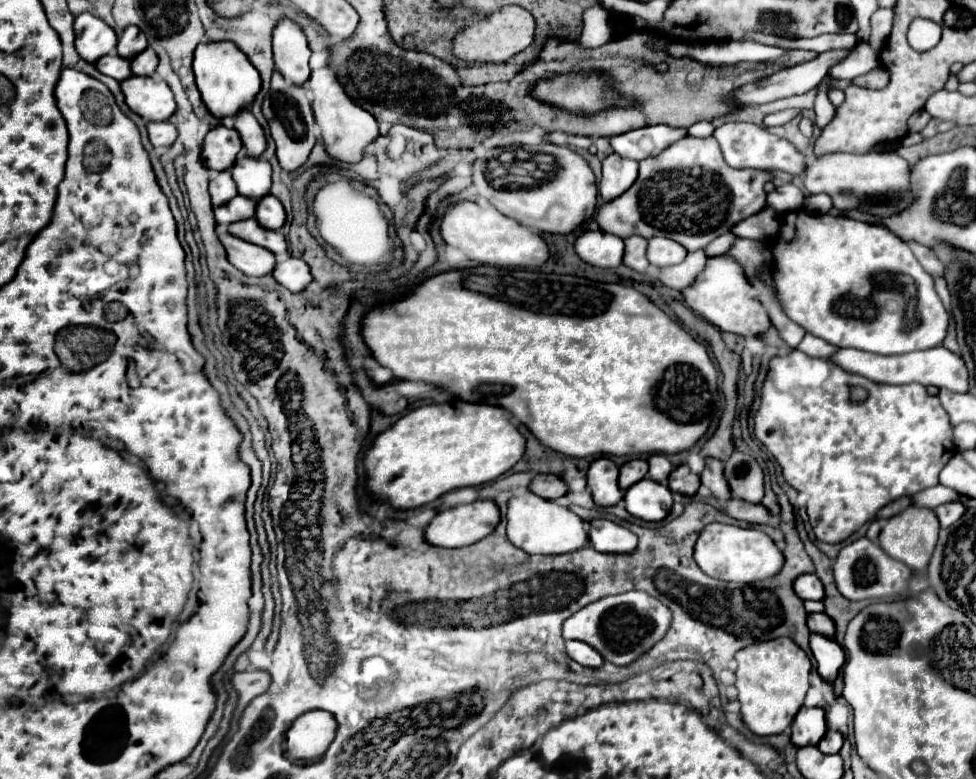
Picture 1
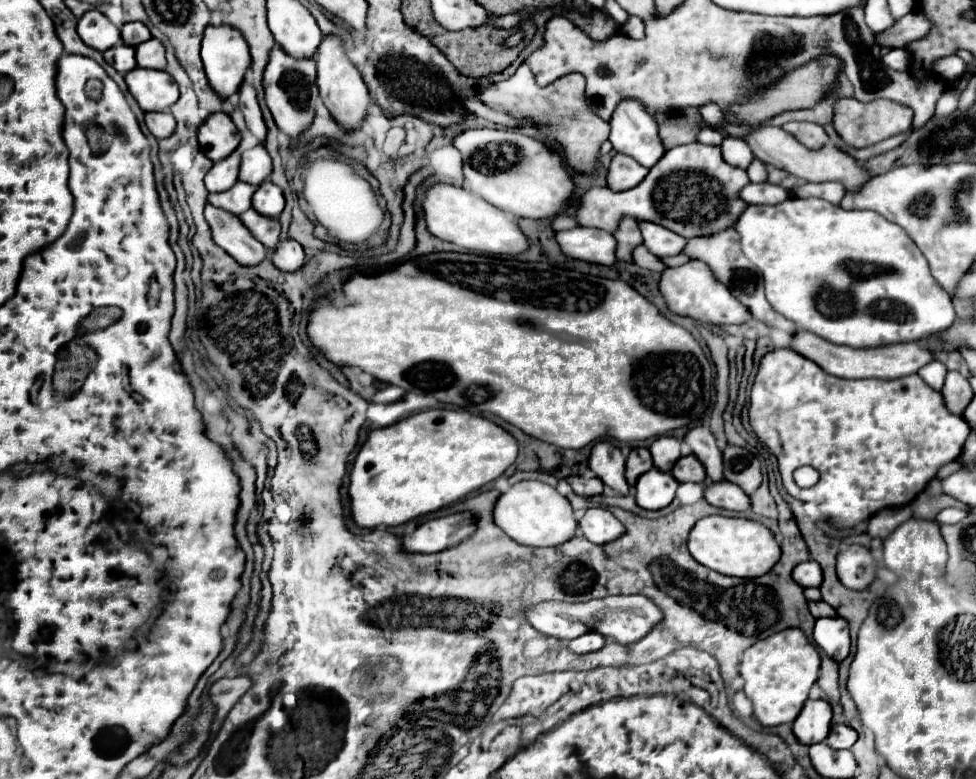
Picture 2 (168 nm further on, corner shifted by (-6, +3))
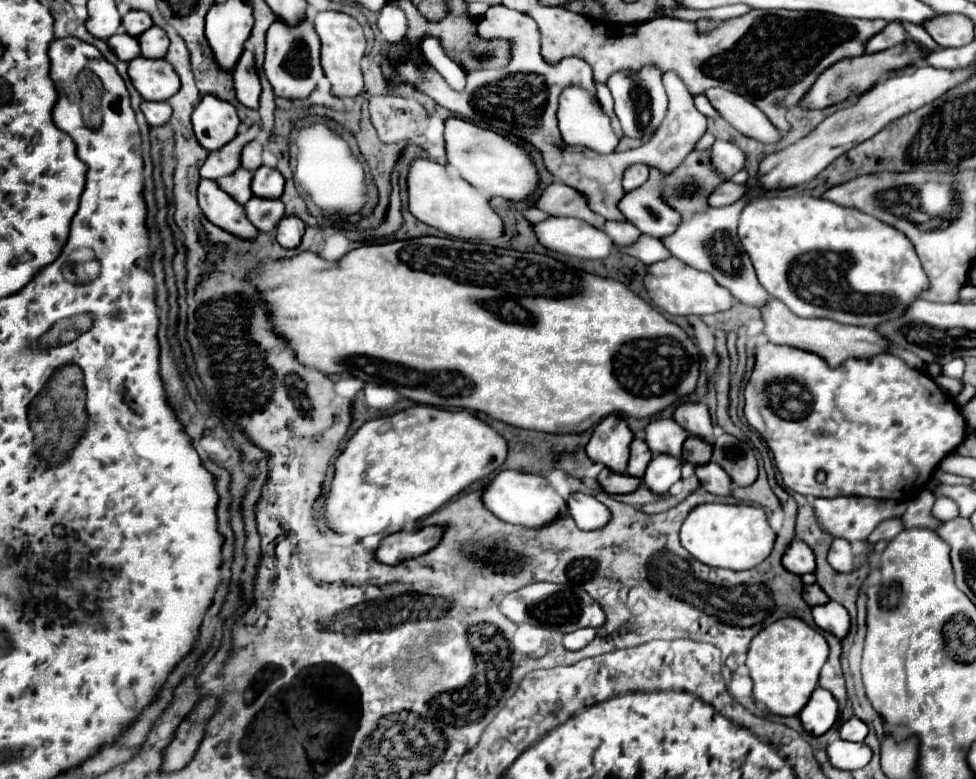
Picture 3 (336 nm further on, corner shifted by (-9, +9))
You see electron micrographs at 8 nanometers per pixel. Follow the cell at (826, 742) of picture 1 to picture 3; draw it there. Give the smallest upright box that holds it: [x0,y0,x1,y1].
[838,716,868,742]

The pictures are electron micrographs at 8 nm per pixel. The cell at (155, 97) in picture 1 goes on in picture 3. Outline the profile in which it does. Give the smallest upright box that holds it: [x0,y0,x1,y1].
[128,58,180,102]

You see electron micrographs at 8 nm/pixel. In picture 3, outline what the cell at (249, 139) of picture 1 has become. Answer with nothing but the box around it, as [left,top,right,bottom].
[232,50,260,110]

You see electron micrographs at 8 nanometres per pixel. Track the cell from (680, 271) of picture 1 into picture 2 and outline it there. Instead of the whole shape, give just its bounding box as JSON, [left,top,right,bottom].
[633,244,665,272]

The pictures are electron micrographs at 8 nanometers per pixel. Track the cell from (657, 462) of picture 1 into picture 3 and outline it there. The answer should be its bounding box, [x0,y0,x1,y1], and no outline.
[644,420,690,458]

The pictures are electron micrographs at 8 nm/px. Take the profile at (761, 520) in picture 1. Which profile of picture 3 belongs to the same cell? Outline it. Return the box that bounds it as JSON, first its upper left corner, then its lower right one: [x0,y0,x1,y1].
[696,462,732,496]

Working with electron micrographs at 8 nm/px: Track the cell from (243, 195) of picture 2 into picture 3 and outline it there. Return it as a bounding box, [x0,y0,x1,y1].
[218,168,252,204]

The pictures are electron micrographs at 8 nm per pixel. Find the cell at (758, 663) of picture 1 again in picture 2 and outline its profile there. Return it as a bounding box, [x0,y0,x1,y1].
[741,628,821,726]

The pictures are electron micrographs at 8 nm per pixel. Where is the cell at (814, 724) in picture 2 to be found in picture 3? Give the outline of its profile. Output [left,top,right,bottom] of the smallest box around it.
[800,688,838,736]

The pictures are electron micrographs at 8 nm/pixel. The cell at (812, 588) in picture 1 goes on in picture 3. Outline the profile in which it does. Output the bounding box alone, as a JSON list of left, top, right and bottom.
[782,542,816,576]

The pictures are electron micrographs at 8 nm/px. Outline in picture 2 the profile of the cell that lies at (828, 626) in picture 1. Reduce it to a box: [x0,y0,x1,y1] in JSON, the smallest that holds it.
[809,600,837,618]

